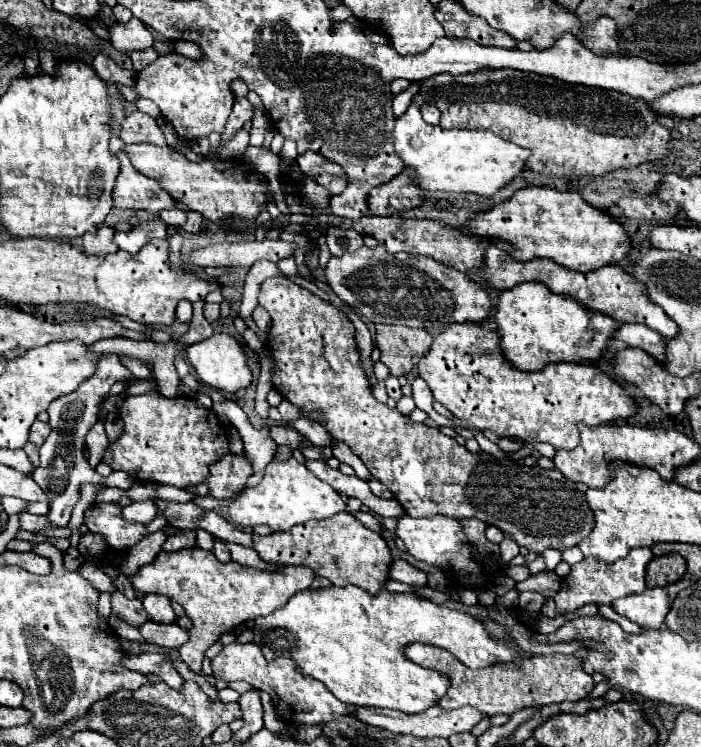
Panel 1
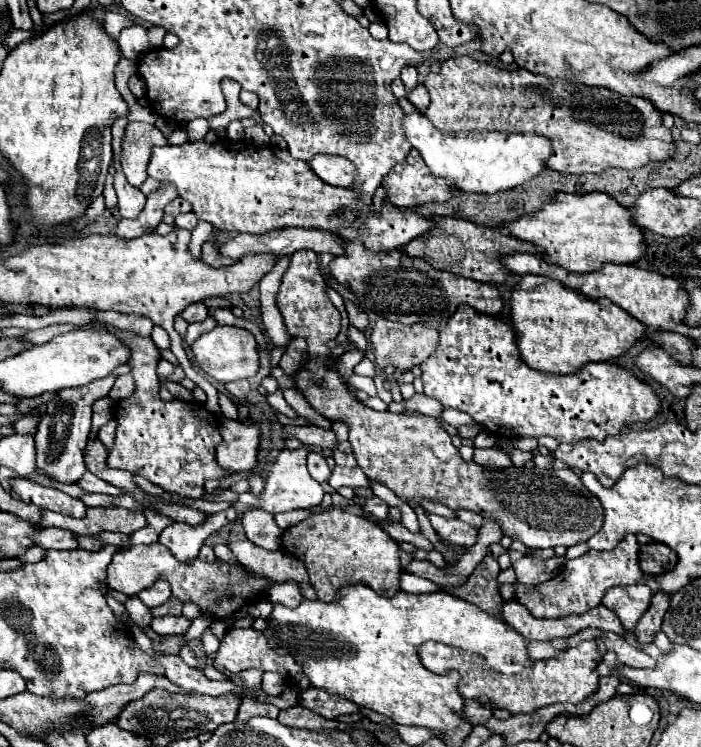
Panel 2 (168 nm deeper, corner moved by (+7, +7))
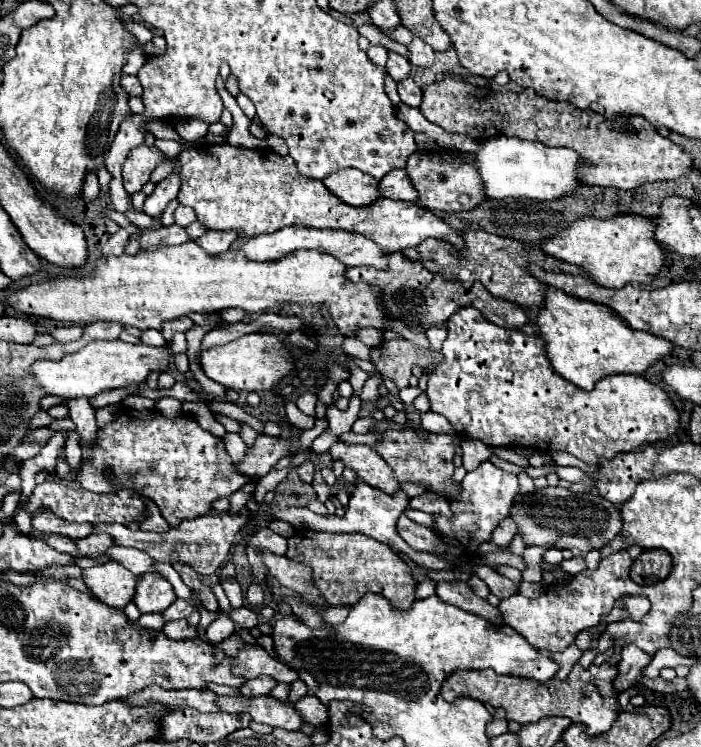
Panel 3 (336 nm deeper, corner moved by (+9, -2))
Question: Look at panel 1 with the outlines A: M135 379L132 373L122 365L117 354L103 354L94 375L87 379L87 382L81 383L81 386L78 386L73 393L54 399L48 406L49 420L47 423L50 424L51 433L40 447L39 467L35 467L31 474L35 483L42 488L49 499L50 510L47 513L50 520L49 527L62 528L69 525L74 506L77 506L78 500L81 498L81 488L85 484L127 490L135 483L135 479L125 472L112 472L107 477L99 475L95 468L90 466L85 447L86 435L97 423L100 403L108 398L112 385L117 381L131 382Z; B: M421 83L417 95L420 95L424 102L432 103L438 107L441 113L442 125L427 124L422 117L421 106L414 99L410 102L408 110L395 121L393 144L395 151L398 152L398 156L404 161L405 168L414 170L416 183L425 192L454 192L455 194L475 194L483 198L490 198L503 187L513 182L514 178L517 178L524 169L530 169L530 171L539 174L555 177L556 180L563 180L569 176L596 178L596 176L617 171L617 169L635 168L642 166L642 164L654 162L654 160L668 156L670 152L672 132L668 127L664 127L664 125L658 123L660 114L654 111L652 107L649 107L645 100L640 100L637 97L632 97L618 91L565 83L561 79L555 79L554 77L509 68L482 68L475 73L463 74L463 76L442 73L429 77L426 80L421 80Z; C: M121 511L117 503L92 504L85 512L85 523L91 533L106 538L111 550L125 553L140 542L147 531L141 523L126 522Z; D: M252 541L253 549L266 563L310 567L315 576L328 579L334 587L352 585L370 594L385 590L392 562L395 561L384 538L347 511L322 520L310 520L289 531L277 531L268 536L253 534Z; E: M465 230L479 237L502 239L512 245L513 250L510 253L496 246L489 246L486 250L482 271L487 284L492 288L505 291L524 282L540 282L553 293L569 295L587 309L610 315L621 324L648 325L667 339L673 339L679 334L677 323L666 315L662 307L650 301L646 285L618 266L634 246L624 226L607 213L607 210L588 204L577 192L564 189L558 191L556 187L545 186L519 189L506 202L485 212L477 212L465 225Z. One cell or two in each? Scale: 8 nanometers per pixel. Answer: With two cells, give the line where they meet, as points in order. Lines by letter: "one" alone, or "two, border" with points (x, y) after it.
A: one
B: two, border (442, 125), (444, 129), (483, 128), (525, 147), (530, 152), (526, 161), (527, 168)
C: one
D: one
E: two, border (508, 253), (522, 261), (550, 258), (580, 272), (608, 264), (617, 265)

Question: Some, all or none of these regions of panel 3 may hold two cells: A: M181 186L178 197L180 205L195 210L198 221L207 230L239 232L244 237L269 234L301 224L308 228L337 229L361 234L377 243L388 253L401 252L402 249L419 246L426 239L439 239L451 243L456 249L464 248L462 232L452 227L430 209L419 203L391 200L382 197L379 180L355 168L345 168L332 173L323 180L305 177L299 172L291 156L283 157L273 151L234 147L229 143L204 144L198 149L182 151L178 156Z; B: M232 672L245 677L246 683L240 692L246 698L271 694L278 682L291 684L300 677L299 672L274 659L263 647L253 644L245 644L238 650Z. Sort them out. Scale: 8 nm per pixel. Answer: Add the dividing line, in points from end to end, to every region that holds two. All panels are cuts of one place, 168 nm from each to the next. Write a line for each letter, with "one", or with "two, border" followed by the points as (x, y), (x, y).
A: two, border (322, 180), (339, 199), (352, 206), (365, 206), (382, 197)
B: two, border (246, 680), (266, 674), (278, 681)

